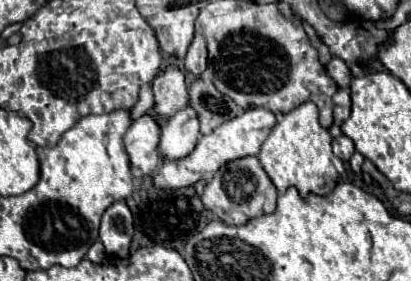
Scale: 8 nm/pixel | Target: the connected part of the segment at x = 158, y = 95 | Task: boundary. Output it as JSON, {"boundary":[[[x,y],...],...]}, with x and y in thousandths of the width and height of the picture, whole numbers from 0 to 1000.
{"boundary":[[[406,235],[377,285],[372,285],[372,335],[377,335],[377,399],[397,420],[421,413],[431,391],[450,384],[460,363],[460,320],[450,292],[450,263],[436,235]]]}

